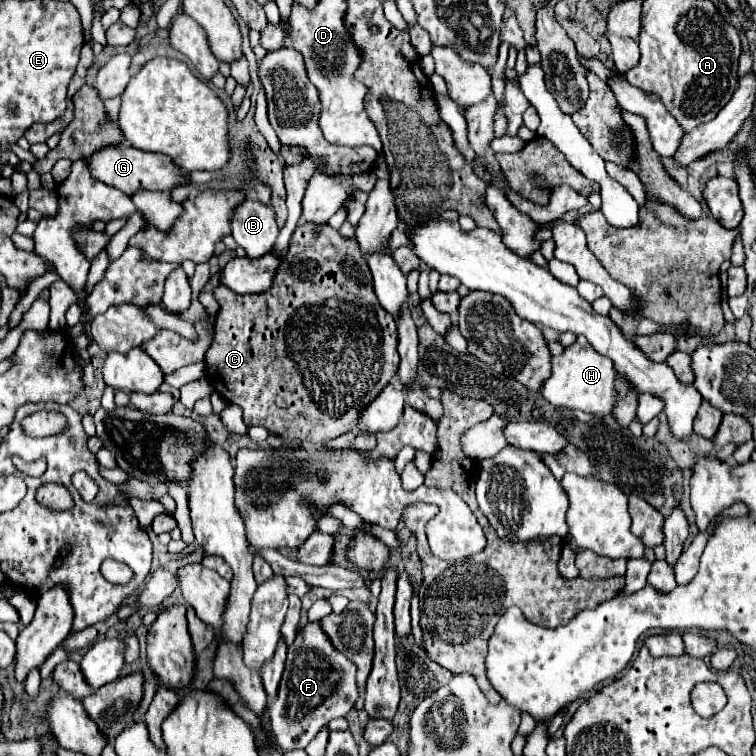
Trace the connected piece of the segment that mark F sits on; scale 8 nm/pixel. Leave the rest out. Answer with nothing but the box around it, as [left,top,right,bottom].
[268,622,358,752]

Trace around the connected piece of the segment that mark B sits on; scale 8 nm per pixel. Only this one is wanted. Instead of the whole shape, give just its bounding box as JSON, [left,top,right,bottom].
[230,200,278,260]

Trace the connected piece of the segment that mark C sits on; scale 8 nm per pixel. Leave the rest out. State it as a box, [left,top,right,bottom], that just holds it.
[206,224,400,446]

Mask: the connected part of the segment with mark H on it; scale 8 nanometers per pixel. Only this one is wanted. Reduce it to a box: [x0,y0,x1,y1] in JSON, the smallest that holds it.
[540,336,618,416]

